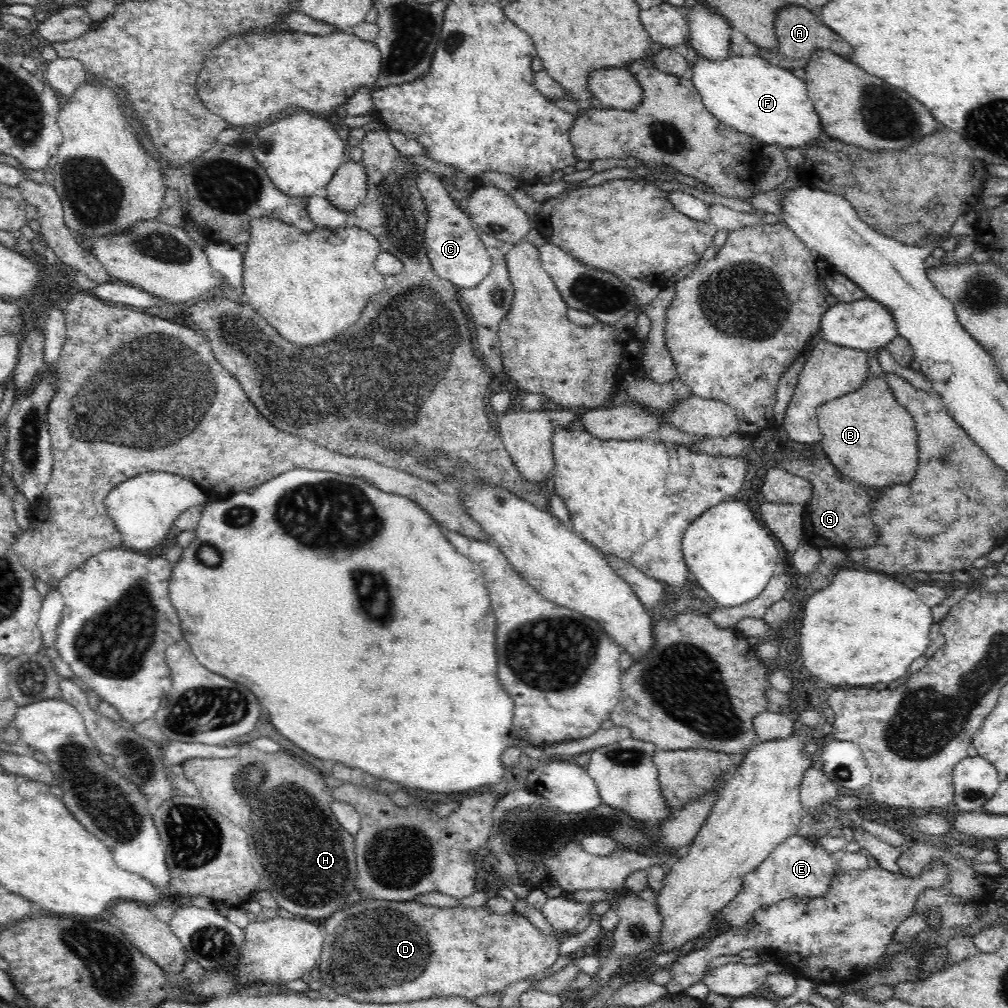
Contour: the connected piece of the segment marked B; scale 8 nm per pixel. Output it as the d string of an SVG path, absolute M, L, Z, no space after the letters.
M873 374L866 378L867 382L857 391L847 393L838 399L825 402L817 410L817 421L821 432L822 446L826 457L833 467L844 476L859 482L865 488L884 490L894 484L908 484L916 476L918 462L918 431L913 416L894 399L890 385L884 375L875 377Z

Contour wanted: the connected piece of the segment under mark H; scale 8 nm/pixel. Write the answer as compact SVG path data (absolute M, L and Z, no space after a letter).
M242 744L240 752L232 758L191 758L181 766L184 776L200 790L199 796L248 834L253 866L260 878L258 889L268 890L280 907L298 918L327 919L347 906L348 894L354 890L359 872L355 837L338 823L331 808L334 802L331 788L319 772L304 768L288 752L262 752L251 744Z

